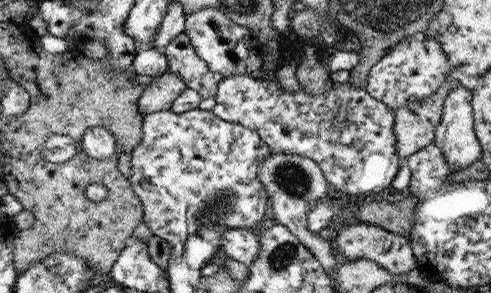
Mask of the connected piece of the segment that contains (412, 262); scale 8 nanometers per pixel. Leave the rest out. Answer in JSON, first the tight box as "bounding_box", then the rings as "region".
{"bounding_box":[336,223,418,275],"region":[[[370,223],[350,224],[338,229],[336,240],[339,253],[346,262],[368,259],[368,261],[374,261],[386,269],[390,275],[406,275],[408,271],[414,271],[418,268],[409,237],[396,235],[394,232],[384,230],[381,226]]]}

